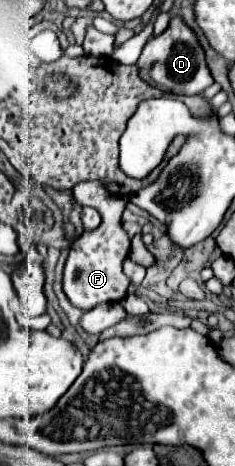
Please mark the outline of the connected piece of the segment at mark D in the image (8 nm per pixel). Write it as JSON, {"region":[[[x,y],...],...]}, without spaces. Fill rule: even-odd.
{"region":[[[176,16],[170,20],[170,26],[160,34],[150,38],[150,42],[144,46],[138,62],[138,72],[144,82],[148,82],[154,88],[160,88],[164,92],[172,94],[202,94],[208,86],[212,86],[212,76],[204,60],[204,52],[200,50],[200,44],[194,36],[194,32]]]}

